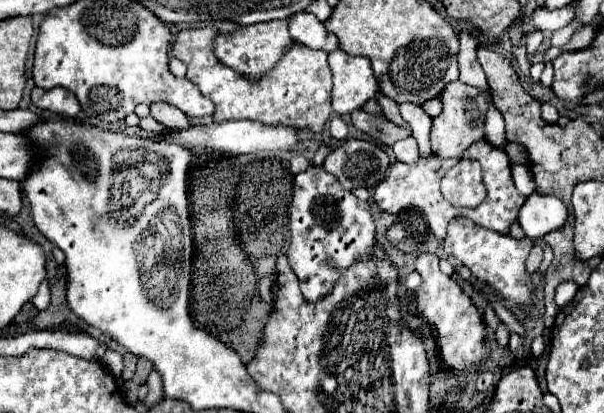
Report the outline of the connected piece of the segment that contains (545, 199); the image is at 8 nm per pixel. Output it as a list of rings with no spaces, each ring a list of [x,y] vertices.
[[[532,193],[520,209],[518,223],[524,229],[526,237],[540,241],[546,233],[552,233],[566,225],[568,207],[564,201],[552,195]]]

